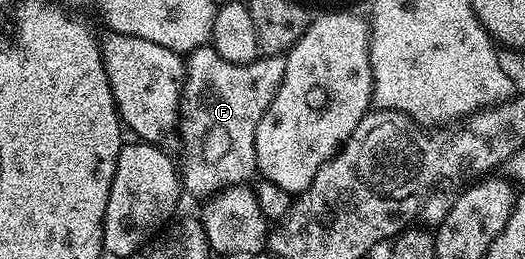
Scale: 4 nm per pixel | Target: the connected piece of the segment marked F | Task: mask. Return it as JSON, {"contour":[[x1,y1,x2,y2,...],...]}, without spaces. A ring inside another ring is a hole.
{"contour":[[210,44,199,46,196,50,190,51,185,58,185,77,183,80,183,96,181,99,181,134,183,130,183,166,181,162,181,186,184,191,187,190,191,194,203,194,202,196,210,196,216,194,218,190,224,190,230,186,242,186,250,183,256,177,257,167,257,148,255,141,257,140,257,124,261,124,261,116,265,116,265,112,269,108,269,104,273,100,273,96,277,92,277,88,281,84,281,80,285,76,286,57,281,54,264,54,253,59,249,64,229,64,229,60,221,60,221,56,217,56,217,52]]}

